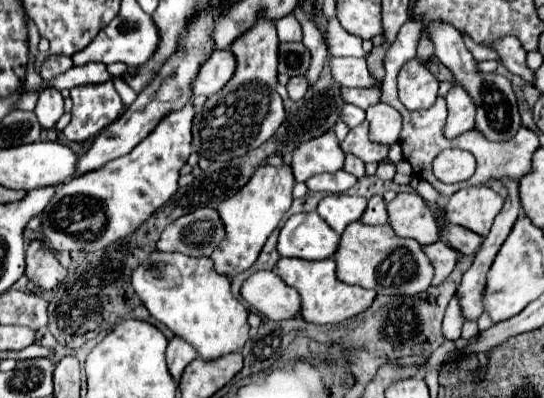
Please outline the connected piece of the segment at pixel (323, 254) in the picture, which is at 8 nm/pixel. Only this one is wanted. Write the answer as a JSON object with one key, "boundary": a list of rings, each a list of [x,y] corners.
{"boundary":[[[317,211],[293,215],[281,229],[277,249],[283,257],[329,259],[335,255],[341,235],[337,235]]]}

